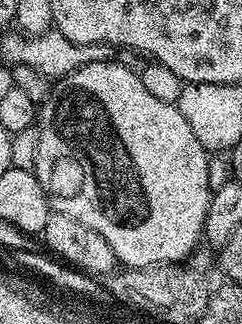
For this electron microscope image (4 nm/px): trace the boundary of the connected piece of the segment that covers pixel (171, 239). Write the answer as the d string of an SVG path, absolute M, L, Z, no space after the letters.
M103 59L100 63L88 63L80 67L67 77L57 78L50 86L50 94L37 110L36 128L38 146L32 172L37 175L38 181L44 187L51 210L68 215L68 219L76 219L76 223L84 223L84 227L96 231L96 235L104 235L104 243L112 247L115 262L121 263L127 269L151 269L154 265L172 265L184 261L199 248L212 194L210 161L206 158L209 157L208 151L200 143L200 139L196 139L191 118L187 114L185 117L176 106L161 101L128 66L121 65L118 61Z

